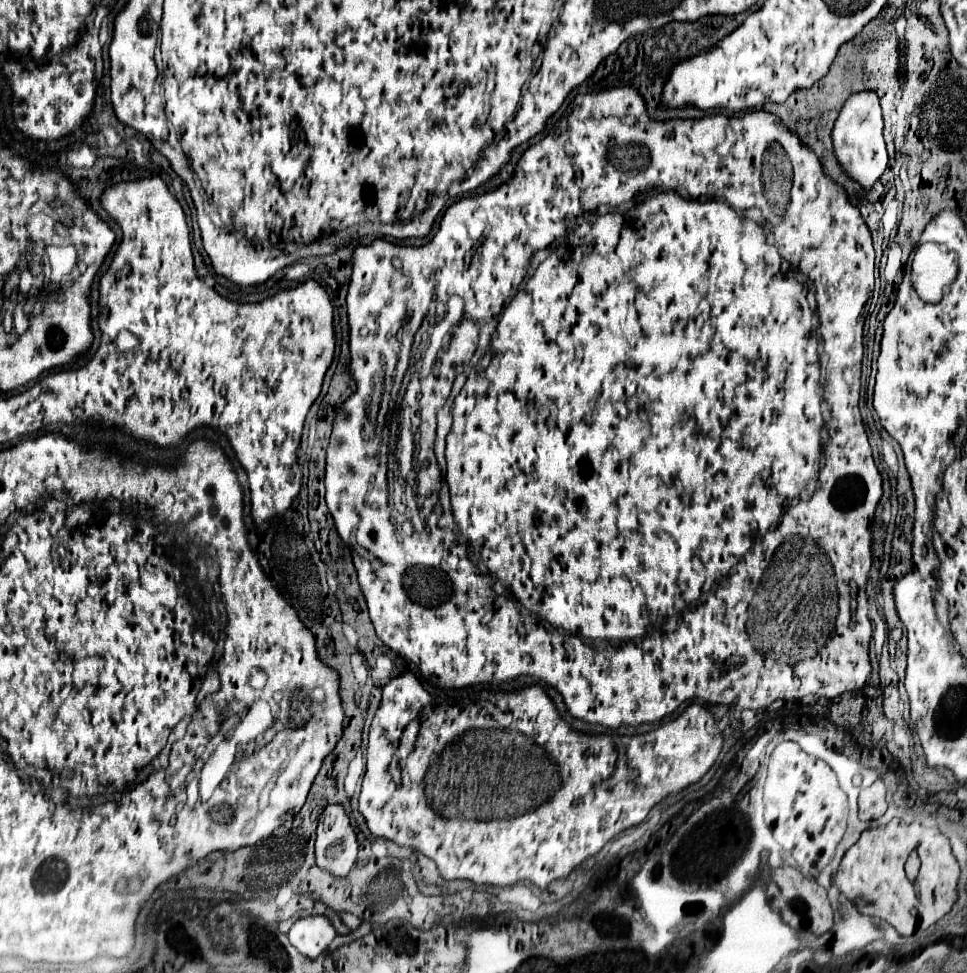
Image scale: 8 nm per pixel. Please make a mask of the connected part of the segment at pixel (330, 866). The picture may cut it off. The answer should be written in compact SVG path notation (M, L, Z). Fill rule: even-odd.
M327 805L319 817L315 857L317 865L335 877L347 877L359 855L357 835L343 805Z

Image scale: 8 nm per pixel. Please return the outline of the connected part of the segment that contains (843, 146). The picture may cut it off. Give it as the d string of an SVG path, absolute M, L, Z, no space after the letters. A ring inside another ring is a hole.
M875 91L853 93L845 101L845 105L835 121L833 147L835 147L835 155L837 155L839 165L855 181L859 181L865 189L873 187L875 181L883 175L883 171L887 169L887 147L885 147L885 139L883 139L881 105L879 105L879 97Z

